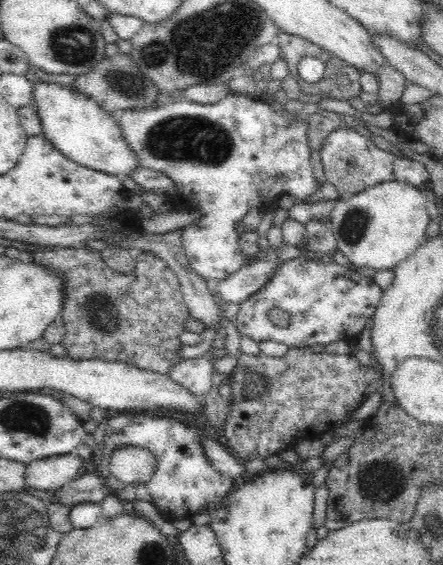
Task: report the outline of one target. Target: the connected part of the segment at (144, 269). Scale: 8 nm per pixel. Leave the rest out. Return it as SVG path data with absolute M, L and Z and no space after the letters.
M26 243L31 262L55 270L61 278L63 300L61 314L65 326L65 335L61 339L67 356L73 359L102 359L123 362L143 371L165 374L169 367L179 363L177 351L184 346L179 342L179 334L185 330L184 322L190 318L183 301L182 289L177 274L152 251L137 252L138 266L130 274L121 274L105 266L99 252L85 245L71 247L43 246Z

